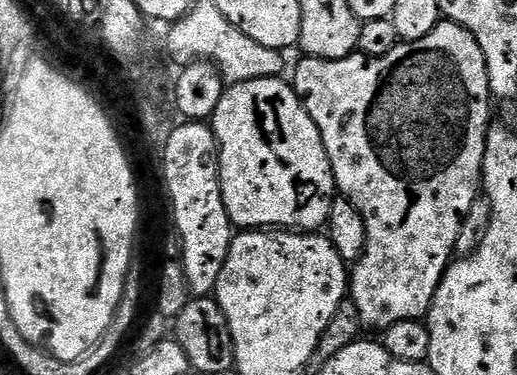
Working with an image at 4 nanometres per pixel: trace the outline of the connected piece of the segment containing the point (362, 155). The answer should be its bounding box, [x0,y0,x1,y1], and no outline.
[291,20,491,331]

